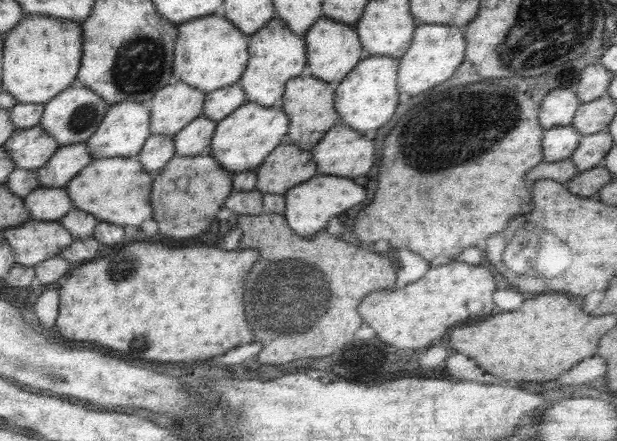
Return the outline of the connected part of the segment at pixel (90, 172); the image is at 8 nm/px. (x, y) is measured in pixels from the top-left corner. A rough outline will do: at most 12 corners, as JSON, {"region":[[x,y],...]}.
{"region":[[137,156],[93,159],[64,187],[100,222],[152,217]]}

